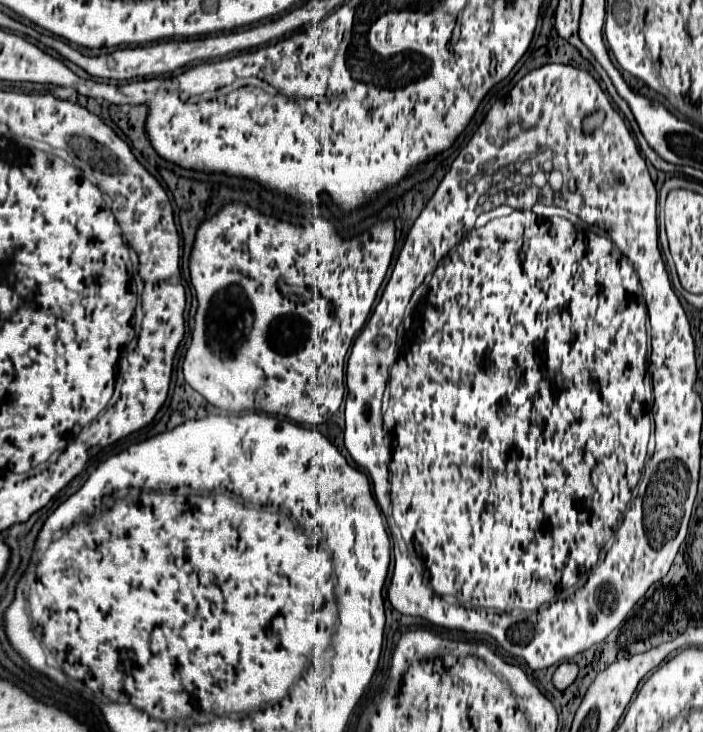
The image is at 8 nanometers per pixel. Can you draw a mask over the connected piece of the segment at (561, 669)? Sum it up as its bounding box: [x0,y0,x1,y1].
[553,661,579,689]

